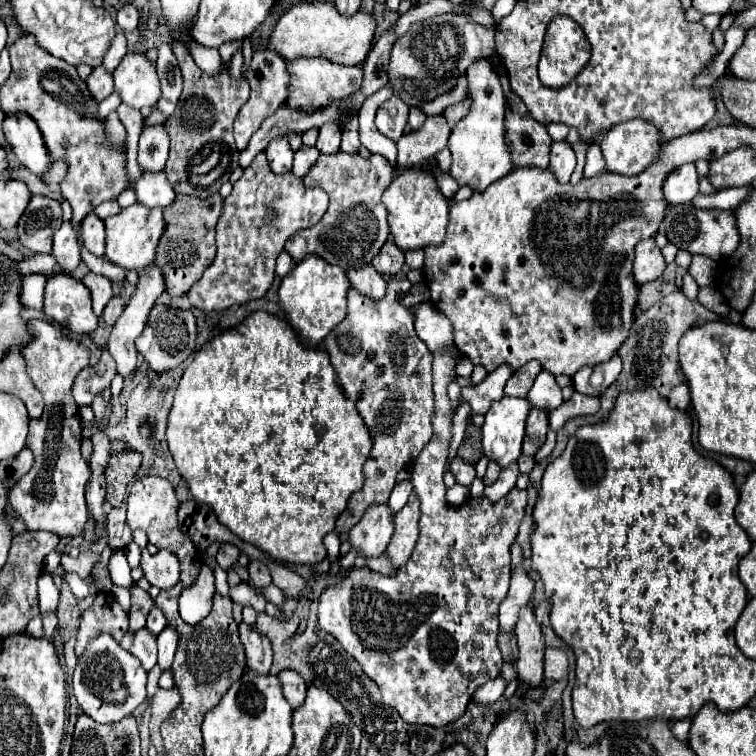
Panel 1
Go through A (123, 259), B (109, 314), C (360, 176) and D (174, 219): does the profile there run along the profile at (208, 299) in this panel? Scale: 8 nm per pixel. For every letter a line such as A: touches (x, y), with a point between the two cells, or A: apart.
A: apart
B: apart
C: touches (321, 216)
D: touches (215, 245)

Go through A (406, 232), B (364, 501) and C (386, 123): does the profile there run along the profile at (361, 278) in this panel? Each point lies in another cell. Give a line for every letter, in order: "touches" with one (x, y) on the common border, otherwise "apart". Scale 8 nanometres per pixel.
A: apart
B: touches (370, 296)
C: apart

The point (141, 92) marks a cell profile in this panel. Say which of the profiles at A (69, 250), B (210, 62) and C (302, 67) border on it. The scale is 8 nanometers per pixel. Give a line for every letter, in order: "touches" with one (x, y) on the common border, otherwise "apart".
A: apart
B: apart
C: apart

